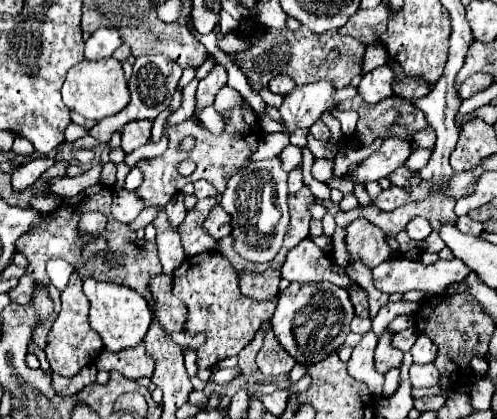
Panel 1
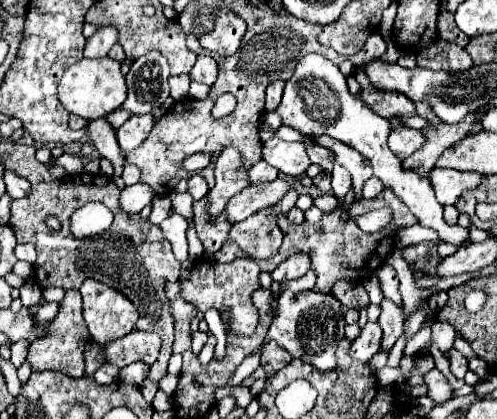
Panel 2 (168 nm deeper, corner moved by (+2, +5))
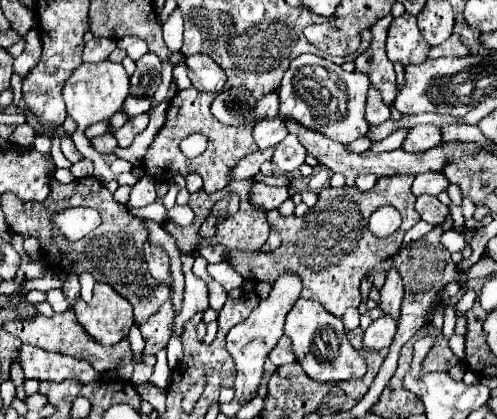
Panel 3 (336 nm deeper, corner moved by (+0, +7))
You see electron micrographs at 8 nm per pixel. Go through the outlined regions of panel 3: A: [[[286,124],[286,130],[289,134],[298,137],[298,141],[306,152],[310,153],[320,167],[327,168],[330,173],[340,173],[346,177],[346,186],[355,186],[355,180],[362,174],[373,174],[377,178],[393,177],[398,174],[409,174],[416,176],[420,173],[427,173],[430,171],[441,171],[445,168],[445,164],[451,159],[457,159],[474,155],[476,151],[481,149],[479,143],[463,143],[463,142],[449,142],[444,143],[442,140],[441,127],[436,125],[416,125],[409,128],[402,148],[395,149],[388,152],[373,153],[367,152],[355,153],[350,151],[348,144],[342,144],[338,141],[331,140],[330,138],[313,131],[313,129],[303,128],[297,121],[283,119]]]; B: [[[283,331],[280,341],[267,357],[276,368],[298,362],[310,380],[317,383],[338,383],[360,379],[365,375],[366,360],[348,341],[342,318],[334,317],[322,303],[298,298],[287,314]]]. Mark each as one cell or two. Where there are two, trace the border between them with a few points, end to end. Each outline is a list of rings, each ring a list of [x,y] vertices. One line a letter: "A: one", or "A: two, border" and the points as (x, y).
A: two, border (443, 143), (418, 152), (410, 152), (400, 148)
B: two, border (284, 334), (290, 339), (296, 361)

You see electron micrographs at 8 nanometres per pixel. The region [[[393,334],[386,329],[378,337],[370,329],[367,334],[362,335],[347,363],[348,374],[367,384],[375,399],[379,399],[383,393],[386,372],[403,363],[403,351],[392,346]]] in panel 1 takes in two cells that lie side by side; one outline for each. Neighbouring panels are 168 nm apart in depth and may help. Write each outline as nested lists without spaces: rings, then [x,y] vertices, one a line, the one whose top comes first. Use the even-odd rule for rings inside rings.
[[[370,329],[362,335],[360,343],[353,349],[351,358],[347,363],[347,370],[350,376],[367,384],[368,389],[375,399],[379,399],[383,393],[385,375],[376,371],[375,367],[375,348],[378,345],[379,337]]]
[[[386,329],[379,336],[378,345],[375,348],[375,367],[380,374],[386,375],[386,372],[392,367],[403,363],[403,351],[392,346],[393,332]]]

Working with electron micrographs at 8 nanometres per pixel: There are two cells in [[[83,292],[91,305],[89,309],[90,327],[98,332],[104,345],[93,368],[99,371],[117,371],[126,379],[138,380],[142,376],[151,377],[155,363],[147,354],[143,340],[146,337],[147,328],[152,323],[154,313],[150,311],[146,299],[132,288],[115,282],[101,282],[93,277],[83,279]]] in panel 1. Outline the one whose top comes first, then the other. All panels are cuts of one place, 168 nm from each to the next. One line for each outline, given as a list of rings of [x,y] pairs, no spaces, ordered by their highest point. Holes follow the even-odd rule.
[[[93,277],[83,279],[83,292],[91,305],[90,327],[98,332],[104,349],[109,352],[120,352],[143,343],[147,328],[150,327],[154,317],[143,296],[127,286],[115,282],[101,282]]]
[[[137,344],[133,348],[120,352],[109,352],[103,349],[96,358],[93,368],[99,371],[117,371],[126,379],[138,380],[154,373],[155,363],[147,354],[145,344]]]

